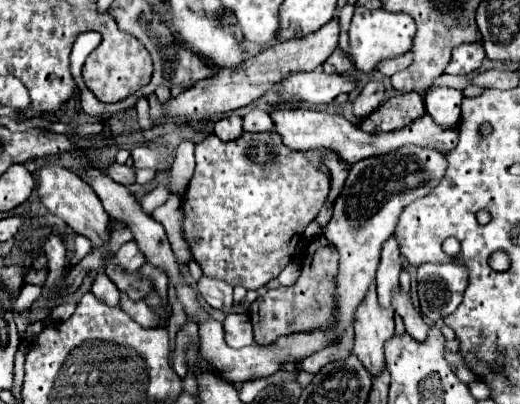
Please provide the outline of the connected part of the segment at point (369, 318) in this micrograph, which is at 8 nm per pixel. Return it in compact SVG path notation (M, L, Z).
M372 285L368 297L364 297L364 305L356 309L352 355L356 355L372 375L378 375L384 369L384 343L390 337L394 337L394 309L380 309L376 285Z

